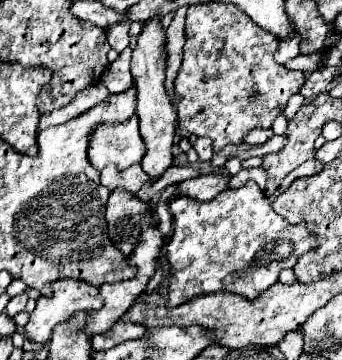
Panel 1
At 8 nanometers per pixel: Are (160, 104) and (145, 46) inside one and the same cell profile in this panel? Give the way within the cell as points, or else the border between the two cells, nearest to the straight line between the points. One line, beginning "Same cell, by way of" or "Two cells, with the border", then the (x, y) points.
Same cell, by way of (153, 75)

